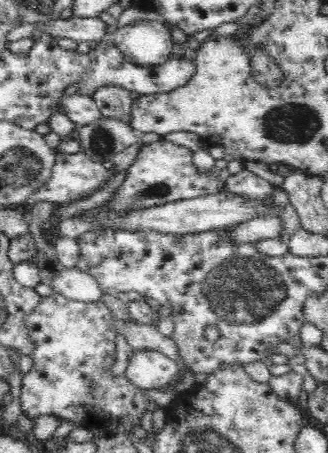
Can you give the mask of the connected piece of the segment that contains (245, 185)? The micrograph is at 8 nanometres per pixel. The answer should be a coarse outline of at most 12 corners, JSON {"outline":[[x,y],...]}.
{"outline":[[244,167],[224,188],[241,198],[262,201],[273,185]]}

